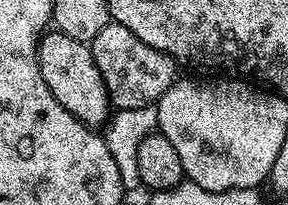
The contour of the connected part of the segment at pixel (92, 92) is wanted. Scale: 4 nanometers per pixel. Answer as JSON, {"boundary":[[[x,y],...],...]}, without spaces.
{"boundary":[[[50,28],[38,39],[38,63],[40,76],[44,76],[44,84],[48,84],[48,92],[60,100],[60,108],[68,108],[76,120],[80,120],[91,128],[102,128],[107,125],[112,113],[110,97],[104,88],[104,80],[100,76],[100,68],[96,68],[96,60],[92,60],[92,52],[87,43],[72,40],[72,36],[64,36],[56,28]]]}

